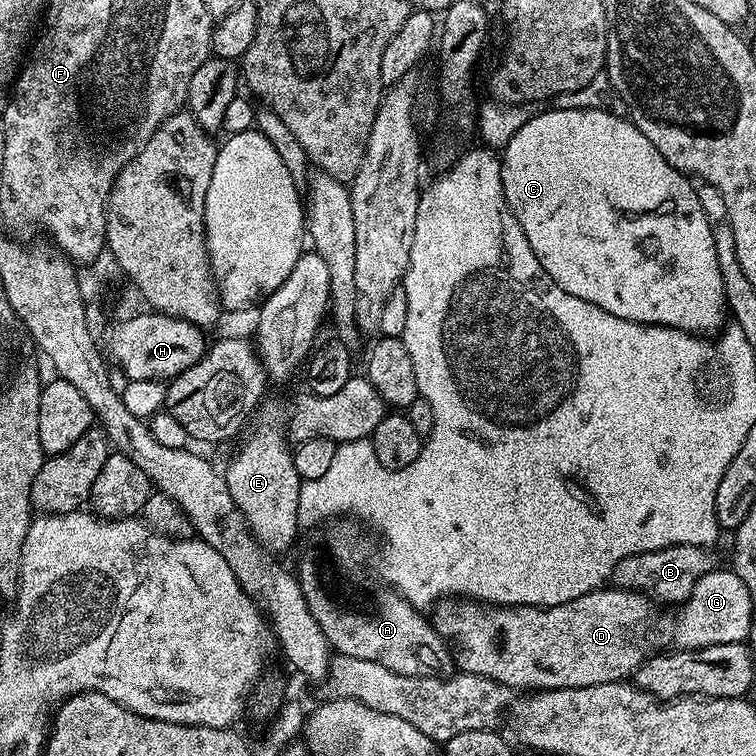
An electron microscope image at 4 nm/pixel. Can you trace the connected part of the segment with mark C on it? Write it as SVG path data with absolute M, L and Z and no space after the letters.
M552 108L547 111L537 111L528 119L526 126L522 126L522 130L518 130L514 138L510 138L510 142L502 149L500 169L502 190L508 208L518 226L522 226L522 234L526 234L530 250L534 250L548 277L562 290L635 324L657 324L663 328L677 328L693 334L719 333L726 324L722 270L718 266L718 254L714 246L714 226L702 210L702 202L698 202L693 181L674 166L670 166L670 162L666 162L666 158L658 154L658 146L654 146L654 142L650 142L650 138L646 138L646 134L642 134L642 130L638 130L631 119L585 108Z

